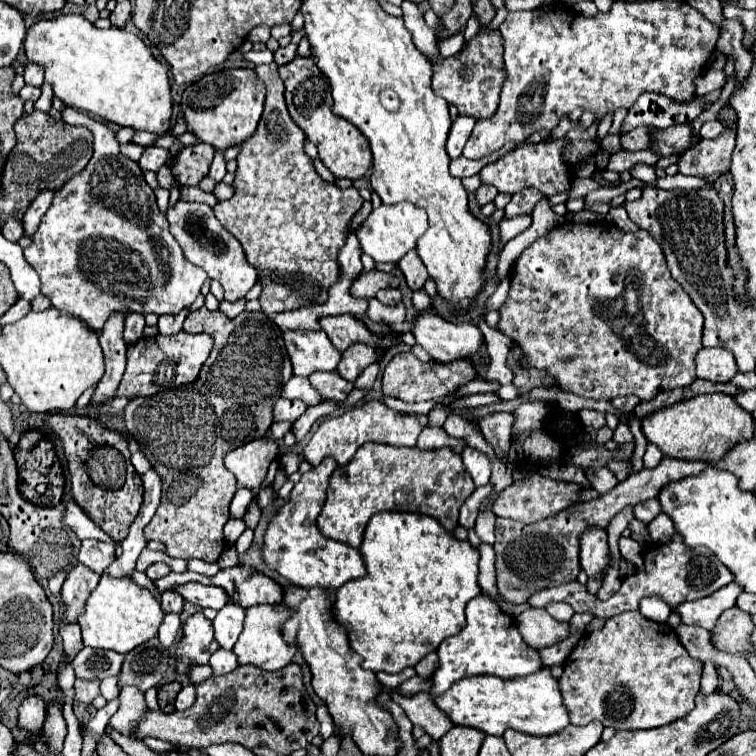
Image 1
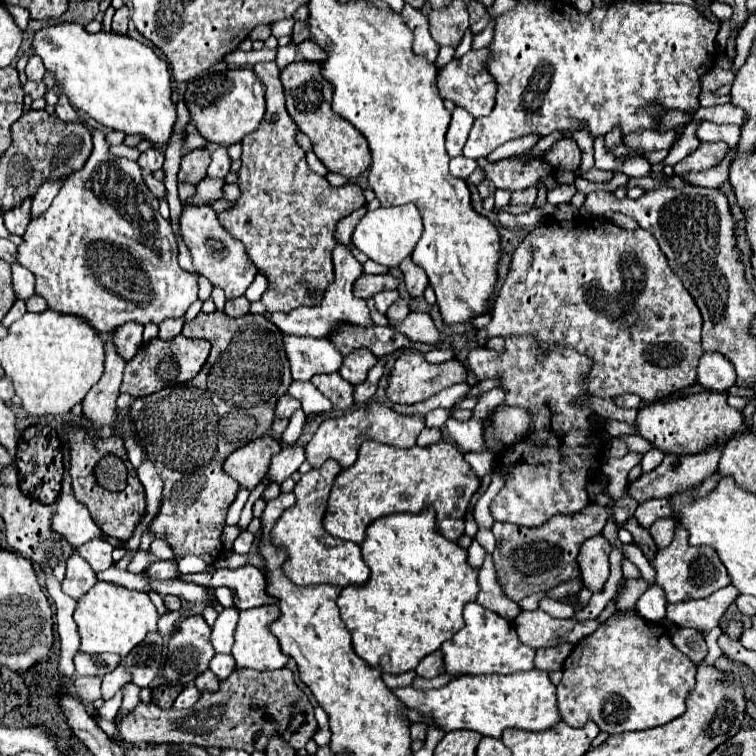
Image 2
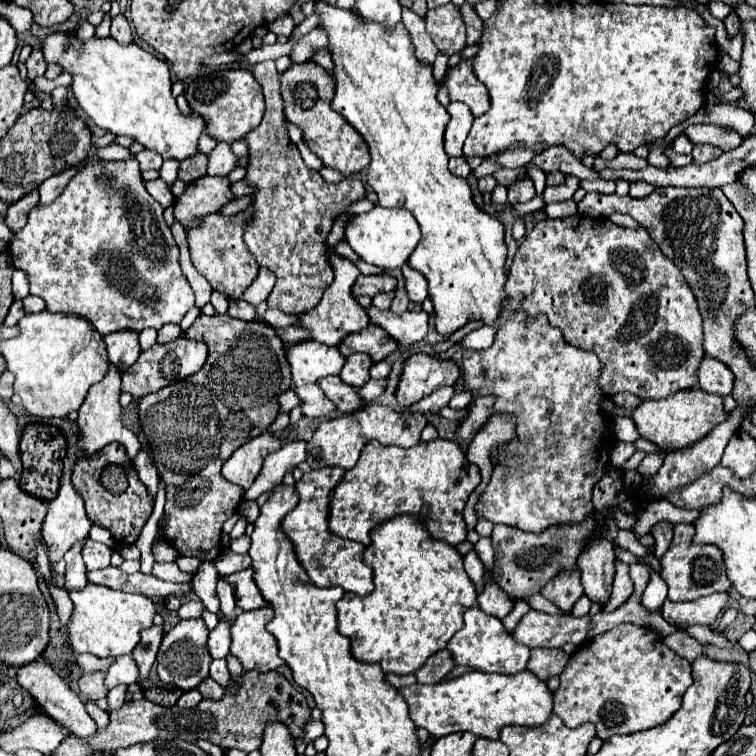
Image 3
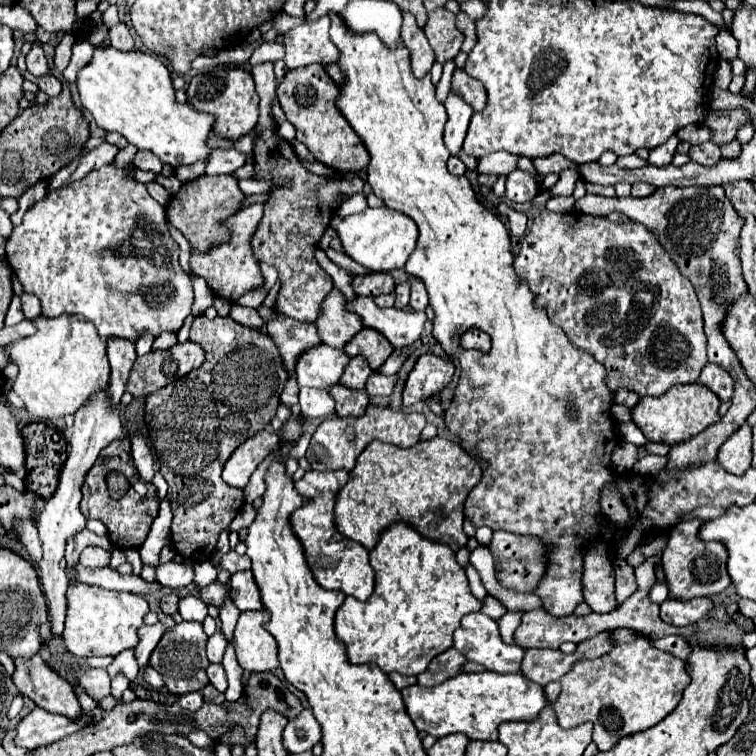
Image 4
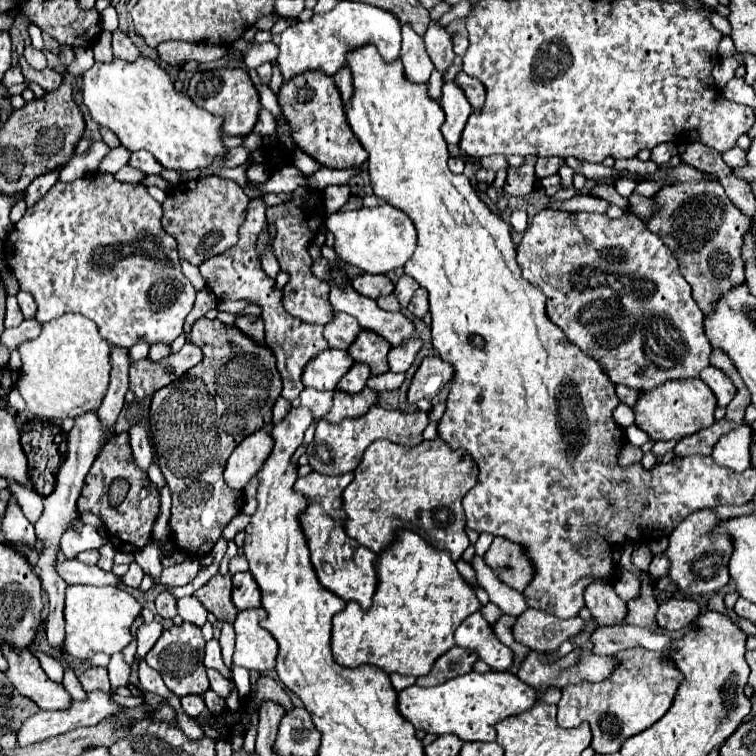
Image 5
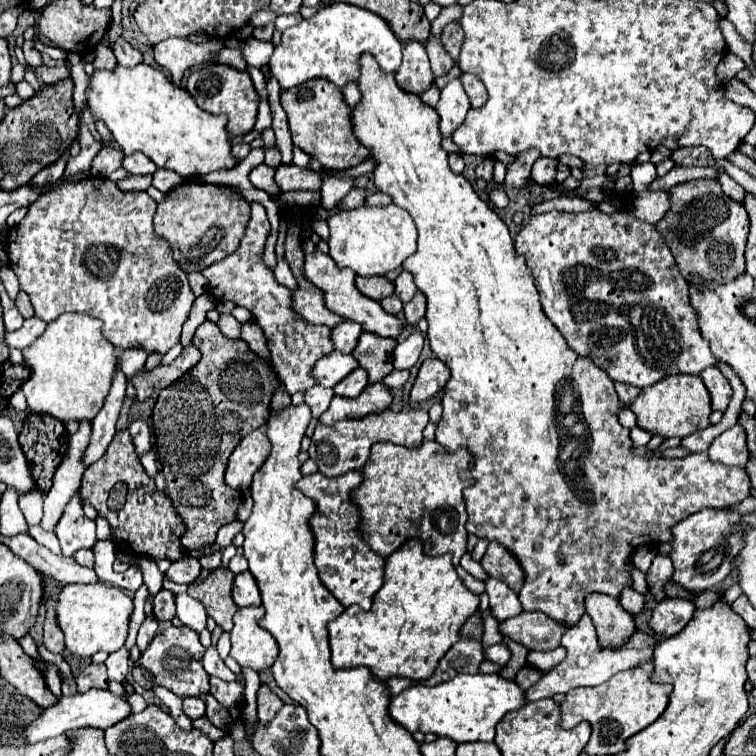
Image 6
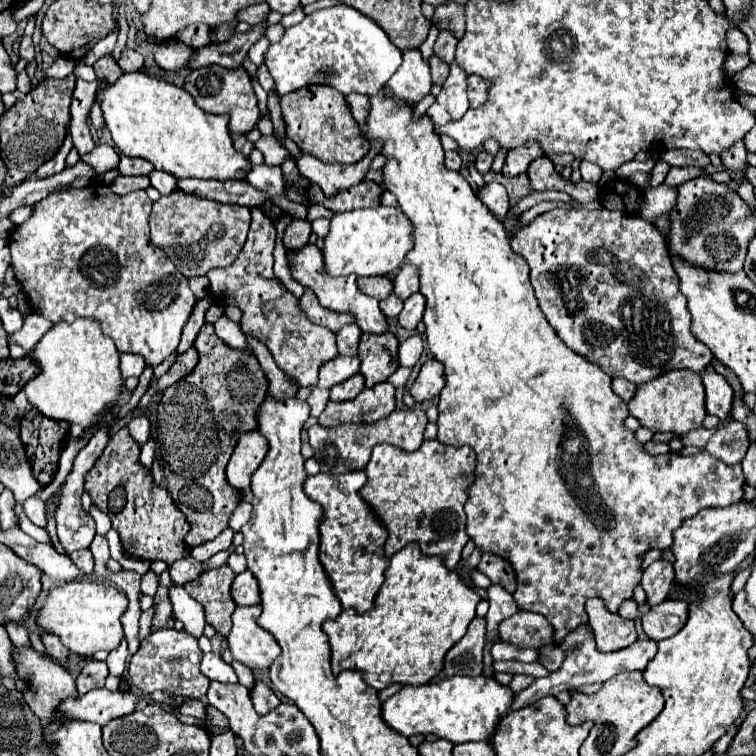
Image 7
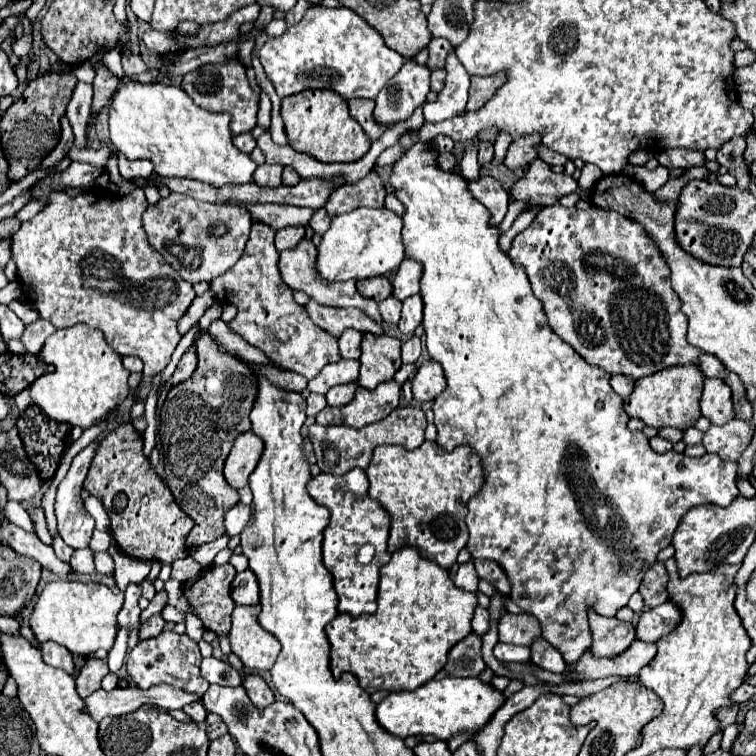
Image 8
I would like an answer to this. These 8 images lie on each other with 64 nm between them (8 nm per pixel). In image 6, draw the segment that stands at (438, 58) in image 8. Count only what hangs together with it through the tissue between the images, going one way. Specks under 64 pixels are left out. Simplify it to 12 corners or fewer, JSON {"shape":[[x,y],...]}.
{"shape":[[450,22],[442,30],[444,48],[456,60],[464,44],[460,22]]}

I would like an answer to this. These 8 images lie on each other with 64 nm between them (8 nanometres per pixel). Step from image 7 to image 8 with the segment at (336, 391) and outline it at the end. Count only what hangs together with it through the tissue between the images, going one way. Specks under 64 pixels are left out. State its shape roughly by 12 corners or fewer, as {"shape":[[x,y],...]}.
{"shape":[[358,382],[332,386],[328,406],[344,406],[354,398]]}

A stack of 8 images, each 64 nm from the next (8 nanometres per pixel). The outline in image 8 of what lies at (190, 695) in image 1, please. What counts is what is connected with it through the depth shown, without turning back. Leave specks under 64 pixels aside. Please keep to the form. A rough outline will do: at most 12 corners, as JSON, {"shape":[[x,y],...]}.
{"shape":[[192,702],[182,708],[194,722],[206,720],[202,702]]}

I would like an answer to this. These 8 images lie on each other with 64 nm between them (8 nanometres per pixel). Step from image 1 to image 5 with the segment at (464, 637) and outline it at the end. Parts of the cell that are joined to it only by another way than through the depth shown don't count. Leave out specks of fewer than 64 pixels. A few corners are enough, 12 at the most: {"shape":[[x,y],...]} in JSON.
{"shape":[[480,612],[456,630],[466,648],[492,670],[506,672],[514,652]]}

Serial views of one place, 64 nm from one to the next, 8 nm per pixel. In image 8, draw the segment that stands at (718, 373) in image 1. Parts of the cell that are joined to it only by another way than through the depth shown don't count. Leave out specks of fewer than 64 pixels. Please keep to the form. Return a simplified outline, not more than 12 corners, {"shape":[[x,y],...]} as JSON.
{"shape":[[704,378],[700,410],[718,426],[734,418],[730,388]]}

